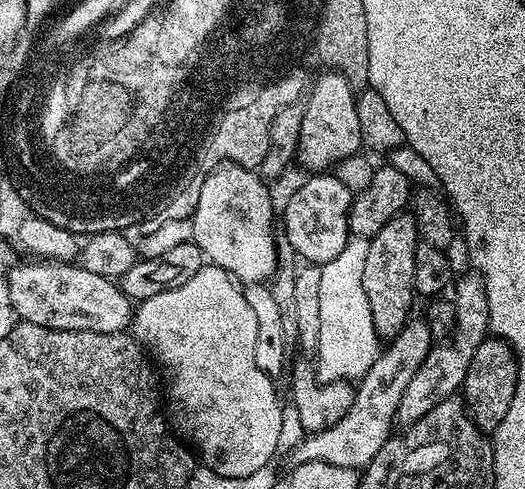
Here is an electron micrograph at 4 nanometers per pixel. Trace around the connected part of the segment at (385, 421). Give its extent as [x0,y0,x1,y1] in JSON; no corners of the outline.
[290,320,434,471]

